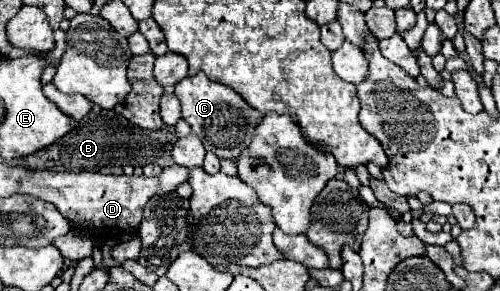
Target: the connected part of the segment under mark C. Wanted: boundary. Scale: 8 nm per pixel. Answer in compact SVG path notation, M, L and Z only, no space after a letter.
M205 73L185 77L175 85L175 95L181 101L183 119L191 125L191 133L197 135L207 151L213 151L219 157L220 171L228 176L237 175L237 159L251 145L255 137L255 127L261 123L261 113L253 109L239 93L227 85L213 83Z

